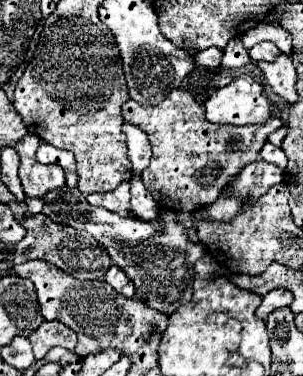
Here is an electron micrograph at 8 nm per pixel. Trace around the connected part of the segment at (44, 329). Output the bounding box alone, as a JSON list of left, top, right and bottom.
[29,322,77,360]

